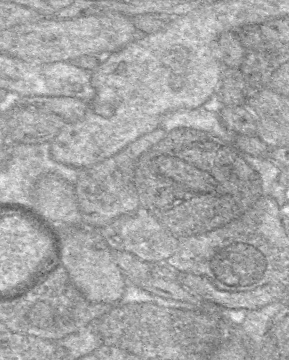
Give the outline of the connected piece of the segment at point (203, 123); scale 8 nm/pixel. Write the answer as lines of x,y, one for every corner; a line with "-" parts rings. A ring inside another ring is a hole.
202,106
168,112
163,116
160,127
167,133
177,128
205,131
219,137
229,145
235,145
237,135
224,126
219,113
208,111

